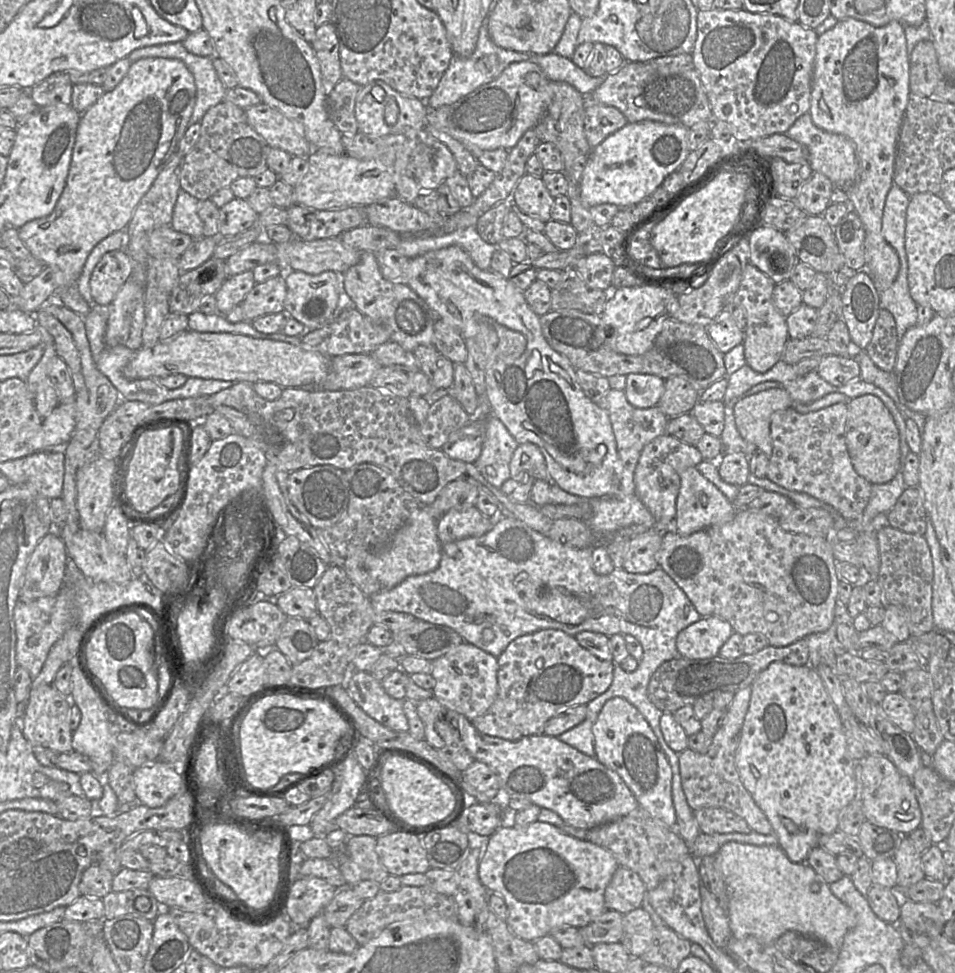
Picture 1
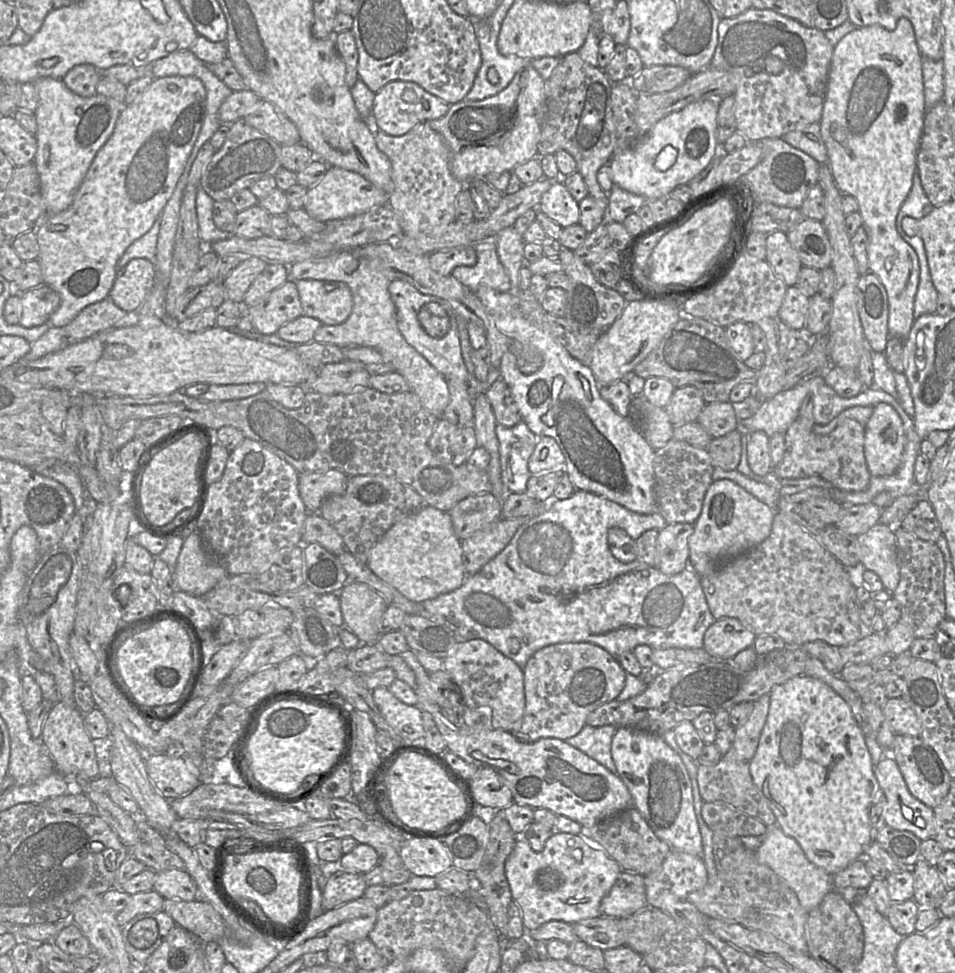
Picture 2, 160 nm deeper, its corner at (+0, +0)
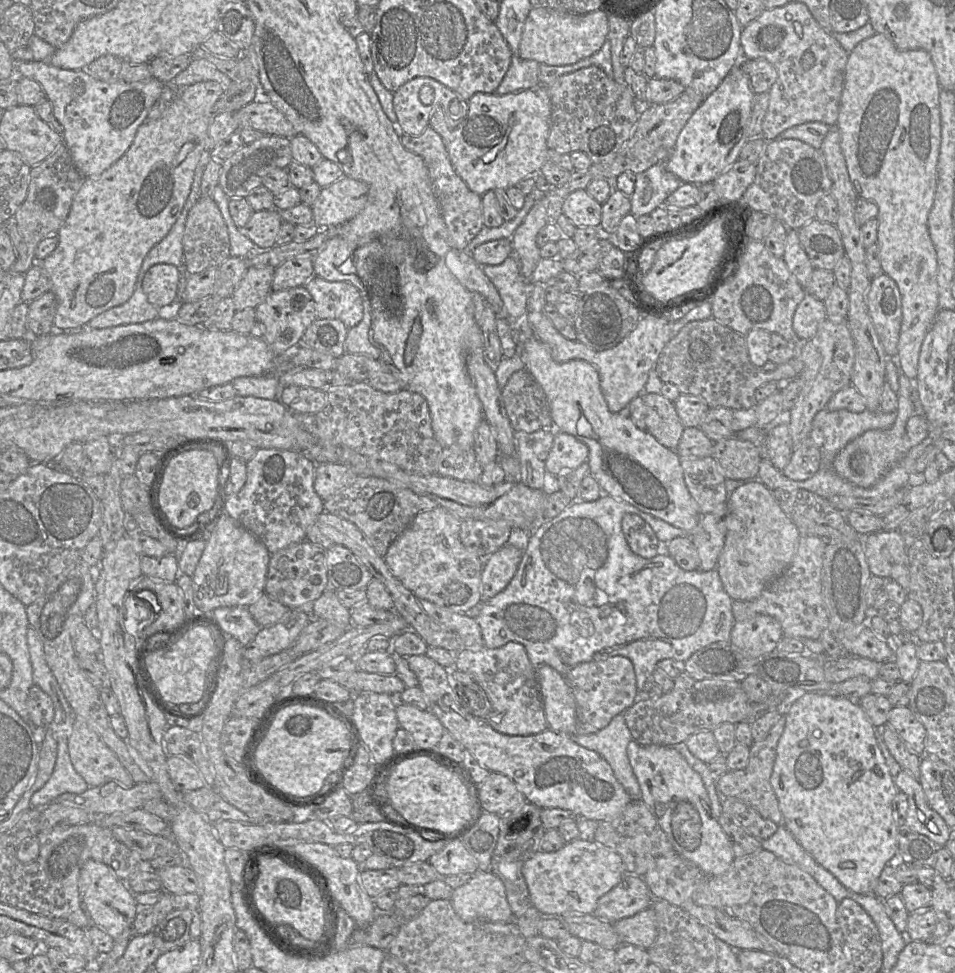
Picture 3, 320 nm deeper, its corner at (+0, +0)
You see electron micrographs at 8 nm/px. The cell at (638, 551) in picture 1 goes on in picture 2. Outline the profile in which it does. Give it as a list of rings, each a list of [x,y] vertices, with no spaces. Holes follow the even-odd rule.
[[[675,523],[659,530],[656,544],[655,567],[662,573],[674,575],[689,567],[688,539],[693,523]]]

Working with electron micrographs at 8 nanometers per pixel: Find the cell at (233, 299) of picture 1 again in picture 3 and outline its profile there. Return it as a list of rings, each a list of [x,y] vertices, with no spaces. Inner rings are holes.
[[[299,255],[276,267],[272,291],[304,286],[314,276],[313,255]]]

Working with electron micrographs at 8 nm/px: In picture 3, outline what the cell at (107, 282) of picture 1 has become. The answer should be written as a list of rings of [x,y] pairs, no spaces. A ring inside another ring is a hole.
[[[157,264],[149,268],[141,287],[148,301],[156,307],[169,305],[176,300],[179,269],[171,264]]]

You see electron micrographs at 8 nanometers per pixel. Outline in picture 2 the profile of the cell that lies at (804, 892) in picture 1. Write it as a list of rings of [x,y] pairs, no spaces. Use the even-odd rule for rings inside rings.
[[[776,822],[768,827],[763,842],[755,850],[755,855],[759,863],[771,868],[785,881],[789,888],[795,892],[801,906],[807,912],[816,909],[825,896],[835,890],[832,875],[809,861],[798,842],[786,835]]]

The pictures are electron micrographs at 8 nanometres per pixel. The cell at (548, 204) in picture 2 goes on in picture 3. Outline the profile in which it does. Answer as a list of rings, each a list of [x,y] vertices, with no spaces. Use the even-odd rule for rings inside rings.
[[[578,189],[564,198],[562,214],[569,218],[577,228],[599,228],[602,204],[597,202],[585,189]]]

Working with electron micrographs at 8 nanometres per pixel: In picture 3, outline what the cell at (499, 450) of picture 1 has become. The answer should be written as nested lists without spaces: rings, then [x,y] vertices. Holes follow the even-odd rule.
[[[551,426],[535,432],[515,431],[516,456],[521,465],[521,483],[532,489],[545,484],[546,460],[558,430]]]

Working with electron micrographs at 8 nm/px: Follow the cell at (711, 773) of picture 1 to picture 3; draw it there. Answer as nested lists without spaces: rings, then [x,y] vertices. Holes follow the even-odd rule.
[[[781,715],[771,728],[768,736],[762,741],[754,742],[749,747],[749,762],[745,769],[728,770],[716,778],[717,793],[720,800],[723,798],[722,795],[725,798],[736,798],[754,808],[762,817],[778,825],[784,823],[784,818],[779,808],[778,799],[771,786],[770,777],[776,759],[777,745],[783,733],[785,723],[785,716]]]

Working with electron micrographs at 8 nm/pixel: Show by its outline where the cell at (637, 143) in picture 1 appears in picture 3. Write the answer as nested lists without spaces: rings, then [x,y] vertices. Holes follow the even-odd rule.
[[[736,65],[717,89],[705,97],[679,133],[675,146],[664,161],[666,169],[676,175],[682,183],[695,185],[712,182],[739,159],[739,153],[748,141],[748,124],[751,119],[754,93],[749,87],[745,73]]]

